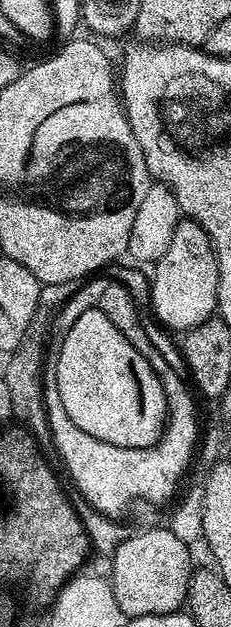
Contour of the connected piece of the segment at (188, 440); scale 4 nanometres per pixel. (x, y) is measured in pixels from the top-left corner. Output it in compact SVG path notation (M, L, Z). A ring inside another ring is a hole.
M163 354L160 359L152 355L150 365L156 374L155 379L162 381L162 389L166 393L168 420L164 422L160 440L142 449L119 447L98 441L98 437L90 437L90 433L82 433L82 429L78 429L74 421L66 417L66 409L62 409L62 397L58 397L55 374L45 374L44 404L48 414L48 428L52 434L52 447L60 454L60 459L72 478L71 486L77 487L82 497L86 497L86 501L90 501L94 509L106 516L123 516L123 511L131 505L132 499L141 499L144 503L166 502L175 493L192 455L194 459L194 452L202 435L202 427L196 424L196 403L192 400L194 391L189 380L183 374L180 376L170 363L167 354Z

